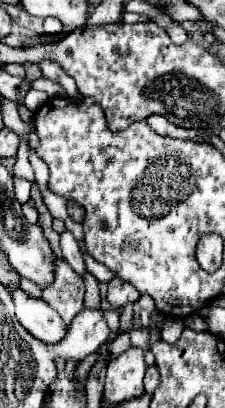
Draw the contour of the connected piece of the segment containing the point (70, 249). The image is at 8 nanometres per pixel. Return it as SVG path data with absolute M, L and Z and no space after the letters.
M63 231L63 233L59 235L59 245L61 245L63 257L67 259L67 263L69 263L79 275L83 275L83 273L85 273L85 265L83 265L83 257L81 257L81 251L79 251L79 245L77 245L75 237L73 237L69 231Z

